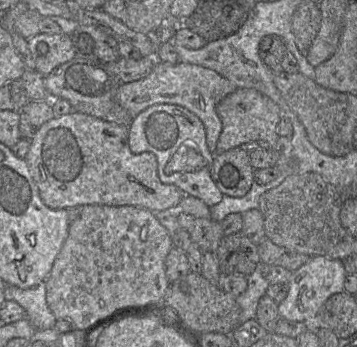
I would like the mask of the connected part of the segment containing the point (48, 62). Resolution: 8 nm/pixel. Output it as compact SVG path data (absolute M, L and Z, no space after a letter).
M63 32L55 34L38 33L27 39L27 42L36 63L36 71L43 76L75 58L70 36Z

